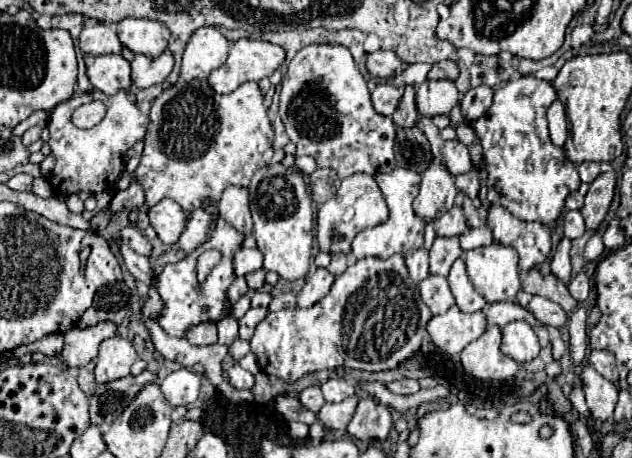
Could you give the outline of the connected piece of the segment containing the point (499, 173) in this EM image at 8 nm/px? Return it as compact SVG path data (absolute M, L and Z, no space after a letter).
M530 75L514 77L508 85L494 91L492 107L472 123L488 163L488 187L502 191L500 205L518 219L542 221L548 227L554 227L568 193L580 187L574 163L548 137L546 109L554 99L556 91L548 81Z

